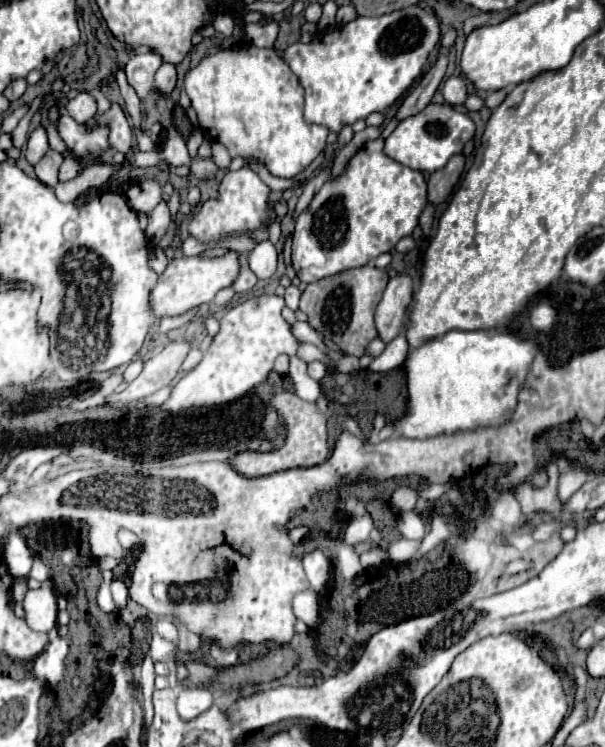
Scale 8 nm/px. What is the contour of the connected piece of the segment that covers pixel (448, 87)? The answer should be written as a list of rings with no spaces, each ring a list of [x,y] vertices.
[[[452,75],[446,79],[444,87],[442,87],[442,95],[450,105],[462,105],[466,101],[466,83],[460,75]]]

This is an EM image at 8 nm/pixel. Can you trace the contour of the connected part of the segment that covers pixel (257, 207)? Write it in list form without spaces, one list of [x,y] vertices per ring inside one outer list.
[[[252,169],[228,171],[222,179],[218,193],[220,193],[218,199],[204,201],[200,205],[200,211],[190,221],[188,231],[192,237],[206,243],[214,243],[226,235],[250,235],[256,243],[268,239],[268,227],[264,225],[264,221],[270,215],[270,207],[268,207],[270,187],[262,183]]]

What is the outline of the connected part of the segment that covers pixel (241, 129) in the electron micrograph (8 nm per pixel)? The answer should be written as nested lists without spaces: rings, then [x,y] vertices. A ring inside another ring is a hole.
[[[246,45],[238,49],[222,49],[216,55],[208,55],[186,73],[184,89],[192,101],[192,109],[196,111],[200,127],[208,133],[210,139],[220,141],[232,159],[254,157],[262,161],[274,177],[296,177],[318,157],[326,145],[328,129],[324,125],[312,125],[304,121],[304,89],[274,47],[260,49]]]

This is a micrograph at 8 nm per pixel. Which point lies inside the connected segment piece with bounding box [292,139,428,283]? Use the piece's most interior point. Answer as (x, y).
(376, 201)

